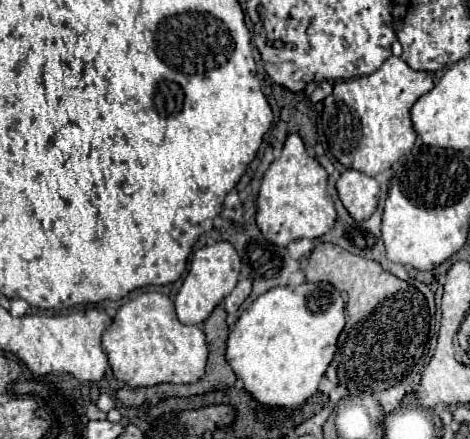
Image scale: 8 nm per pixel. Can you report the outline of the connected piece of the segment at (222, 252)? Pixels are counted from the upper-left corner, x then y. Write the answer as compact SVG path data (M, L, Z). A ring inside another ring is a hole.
M227 241L216 242L211 247L201 247L195 251L191 259L191 269L175 297L177 317L185 325L199 325L203 323L211 311L235 289L239 279L239 269L235 263L242 263L235 248Z

